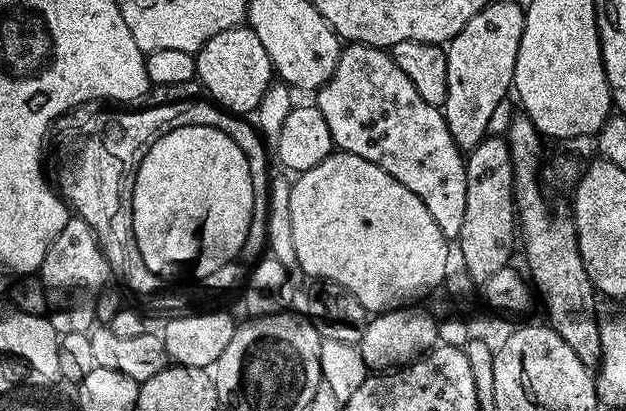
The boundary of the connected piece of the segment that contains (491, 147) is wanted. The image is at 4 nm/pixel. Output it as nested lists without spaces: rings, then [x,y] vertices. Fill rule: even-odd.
[[[486,137],[465,155],[465,221],[457,240],[459,255],[463,258],[462,270],[467,272],[476,285],[486,283],[497,269],[512,262],[511,250],[517,247],[517,216],[515,213],[515,174],[512,171],[511,154],[507,149],[507,140],[503,137]]]

